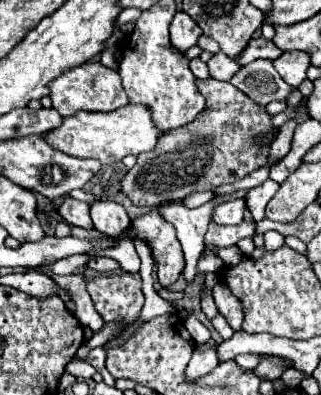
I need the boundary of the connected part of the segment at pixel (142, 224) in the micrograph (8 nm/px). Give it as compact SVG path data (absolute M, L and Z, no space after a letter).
M153 207L151 213L135 219L133 227L123 233L123 237L127 239L131 239L131 235L137 235L139 239L149 243L153 257L159 265L157 273L159 273L161 287L173 285L185 267L185 259L183 259L181 245L175 237L175 229L171 223L163 219L159 207Z

